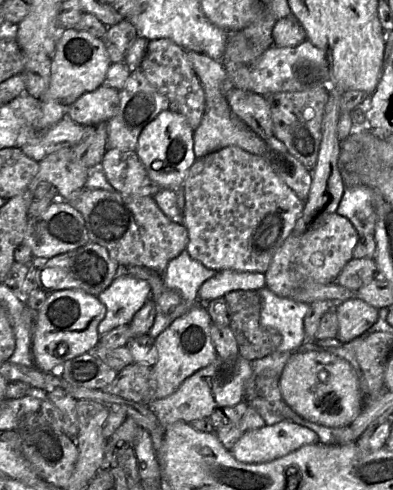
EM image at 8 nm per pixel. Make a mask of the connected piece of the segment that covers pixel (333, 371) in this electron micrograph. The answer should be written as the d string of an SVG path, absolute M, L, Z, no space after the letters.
M305 342L301 350L290 354L279 379L284 401L302 418L327 427L345 427L352 423L363 410L363 396L356 371L345 359L315 344Z

